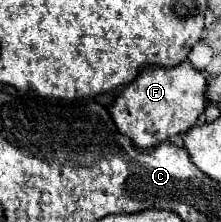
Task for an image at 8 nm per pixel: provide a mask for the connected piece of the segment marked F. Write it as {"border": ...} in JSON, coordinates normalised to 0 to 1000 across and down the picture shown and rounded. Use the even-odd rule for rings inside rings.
{"border":[[[846,275],[792,302],[665,302],[593,365],[502,464],[493,509],[529,590],[602,635],[629,671],[692,671],[765,617],[828,608],[864,581],[919,509],[928,455],[928,338],[873,311]]]}

